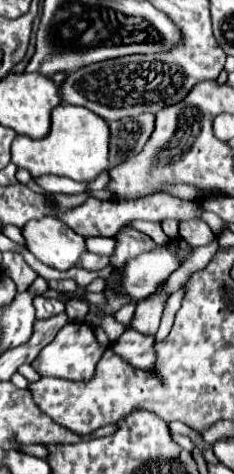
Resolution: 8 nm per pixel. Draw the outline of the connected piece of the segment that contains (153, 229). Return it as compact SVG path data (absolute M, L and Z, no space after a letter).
M135 220L132 222L132 226L143 233L146 233L146 235L157 244L165 243L168 240L168 237L163 232L160 223Z

